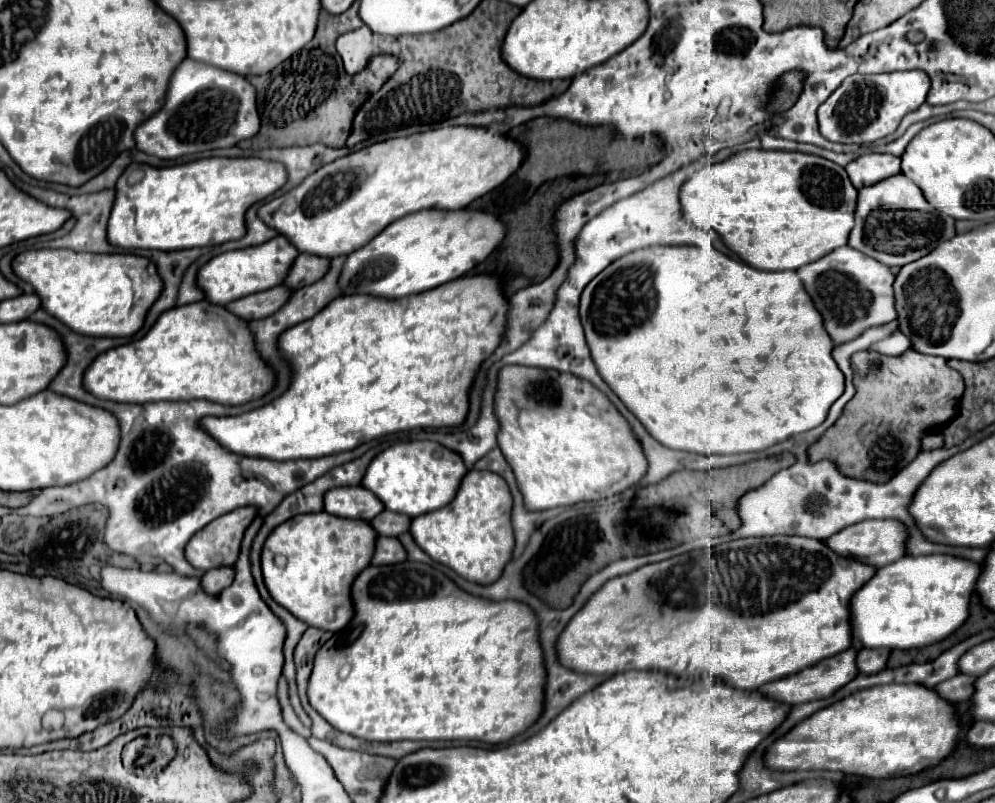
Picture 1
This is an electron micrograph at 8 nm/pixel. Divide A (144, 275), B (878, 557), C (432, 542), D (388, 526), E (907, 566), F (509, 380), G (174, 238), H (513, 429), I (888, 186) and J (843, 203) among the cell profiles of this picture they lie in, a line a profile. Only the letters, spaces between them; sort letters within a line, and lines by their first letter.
A
B
C
D
E
F H
G
I
J

